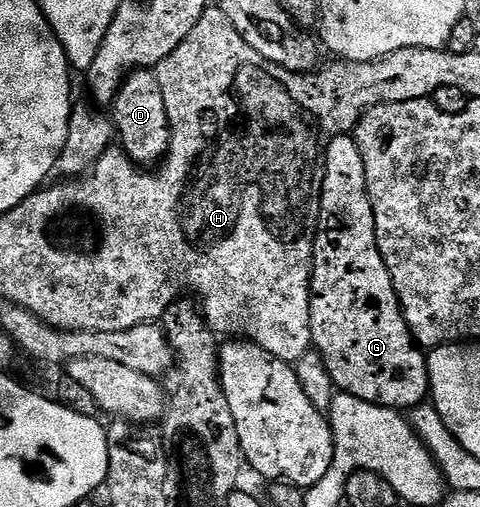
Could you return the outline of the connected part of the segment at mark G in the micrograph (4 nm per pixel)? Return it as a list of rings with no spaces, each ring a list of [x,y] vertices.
[[[350,135],[328,141],[324,150],[322,202],[318,231],[314,235],[314,268],[310,271],[310,330],[314,336],[313,348],[324,359],[328,375],[332,375],[341,392],[399,411],[413,410],[427,400],[430,391],[428,357],[406,326],[402,305],[378,250],[372,203],[366,190],[364,159]]]

